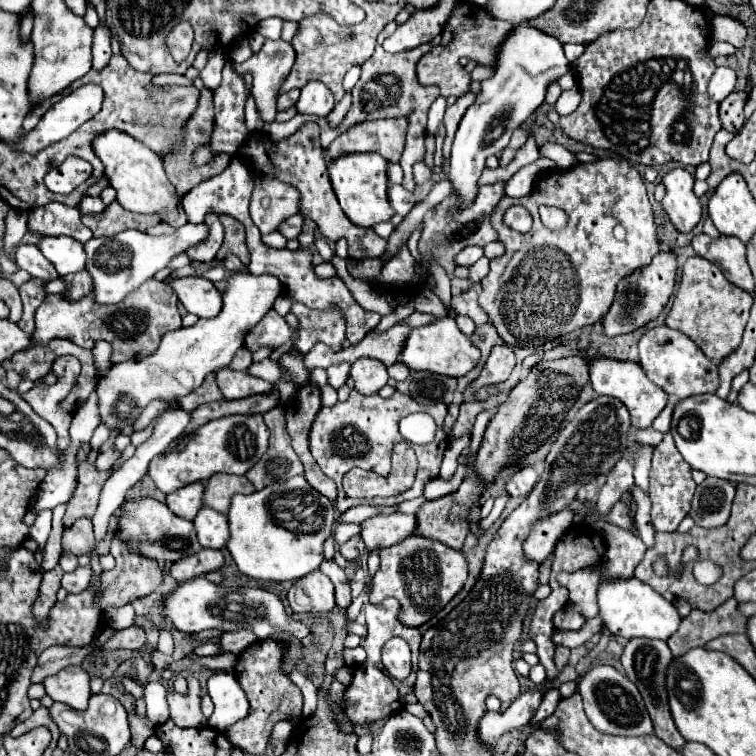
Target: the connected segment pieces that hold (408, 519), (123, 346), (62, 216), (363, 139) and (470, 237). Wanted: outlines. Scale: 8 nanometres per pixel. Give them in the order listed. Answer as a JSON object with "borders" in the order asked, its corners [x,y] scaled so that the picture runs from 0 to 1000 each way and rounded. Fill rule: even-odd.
{"borders":[[[[532,679],[495,681],[479,692],[476,710],[487,731],[492,731],[497,726],[511,726],[529,718],[548,702],[550,702],[550,681],[532,681]]],[[[196,369],[175,385],[169,396],[161,396],[153,403],[130,403],[122,388],[103,398],[93,398],[82,390],[61,390],[48,411],[48,440],[42,443],[42,454],[63,454],[66,448],[85,446],[111,462],[122,462],[127,451],[143,451],[148,456],[148,480],[188,475],[206,464],[220,438],[241,433],[233,401],[233,388],[206,369]]],[[[63,269],[42,276],[37,284],[37,303],[53,311],[90,311],[106,321],[122,316],[122,306],[106,292],[106,279],[82,269]]],[[[540,155],[481,160],[447,179],[431,197],[431,210],[442,213],[458,202],[503,202],[513,216],[526,216],[534,200]]],[[[659,239],[653,245],[635,245],[635,255],[630,261],[630,266],[614,276],[611,282],[593,282],[590,271],[582,269],[577,274],[571,274],[563,287],[561,287],[561,306],[558,306],[558,316],[553,321],[553,329],[566,351],[566,343],[574,343],[577,348],[582,348],[587,353],[587,358],[593,361],[593,366],[598,369],[598,390],[608,390],[611,385],[622,382],[624,374],[619,369],[601,369],[601,340],[616,327],[616,324],[646,324],[648,319],[656,319],[659,311],[653,303],[648,303],[648,284],[656,276],[659,266],[667,261],[667,239]]]]}

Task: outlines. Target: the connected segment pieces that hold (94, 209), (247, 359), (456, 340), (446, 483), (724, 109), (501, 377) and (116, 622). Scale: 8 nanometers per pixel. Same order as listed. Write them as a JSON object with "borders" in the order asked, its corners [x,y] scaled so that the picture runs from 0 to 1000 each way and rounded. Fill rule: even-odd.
{"borders":[[[[111,261],[108,269],[106,269],[108,282],[132,282],[138,276],[140,276],[140,271],[135,269],[132,261]]],[[[317,459],[315,464],[312,464],[312,470],[307,472],[307,478],[304,478],[304,488],[310,488],[310,491],[325,491],[328,488],[328,483],[333,480],[333,467],[328,464],[328,459]]],[[[598,419],[579,422],[569,430],[545,435],[542,446],[537,448],[534,464],[529,467],[529,478],[545,491],[569,491],[590,499],[614,499],[619,496],[635,475],[635,462],[606,435]]],[[[607,614],[603,626],[601,626],[595,634],[585,634],[585,631],[571,634],[571,636],[563,639],[563,644],[561,644],[561,657],[563,657],[563,660],[577,660],[577,657],[601,652],[601,649],[608,644],[608,639],[611,639],[611,634],[616,631],[618,624],[619,618]]],[[[971,120],[966,123],[955,136],[952,136],[952,157],[955,168],[966,176],[976,176],[984,165],[984,136],[987,136],[987,123],[984,120]]],[[[656,456],[635,493],[635,499],[616,515],[616,530],[624,530],[627,525],[627,517],[632,512],[640,512],[640,509],[656,509],[656,507],[664,507],[675,499],[677,488],[683,483],[683,475],[680,475],[680,464],[672,459],[672,456]]],[[[173,799],[163,803],[142,803],[139,806],[139,816],[149,832],[160,833],[176,827],[179,808]]]]}

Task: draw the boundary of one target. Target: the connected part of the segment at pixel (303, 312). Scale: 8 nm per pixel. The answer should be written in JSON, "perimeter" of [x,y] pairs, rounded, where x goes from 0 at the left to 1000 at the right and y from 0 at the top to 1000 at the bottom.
{"perimeter":[[[397,401],[386,403],[386,414],[397,425],[397,440],[392,451],[394,467],[407,467],[418,454],[427,452],[442,464],[452,460],[458,448],[455,422],[444,411],[415,411]]]}

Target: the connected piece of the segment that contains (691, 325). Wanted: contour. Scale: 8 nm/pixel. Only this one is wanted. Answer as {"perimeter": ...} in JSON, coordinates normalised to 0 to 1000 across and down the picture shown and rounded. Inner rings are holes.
{"perimeter":[[[918,337],[902,353],[902,372],[892,393],[892,403],[881,419],[881,430],[915,446],[915,451],[931,464],[931,470],[952,483],[958,472],[979,459],[992,406],[995,390],[989,385],[968,377],[942,345]]]}

